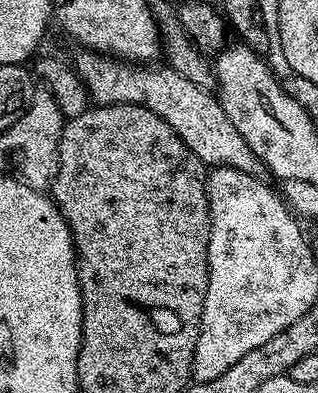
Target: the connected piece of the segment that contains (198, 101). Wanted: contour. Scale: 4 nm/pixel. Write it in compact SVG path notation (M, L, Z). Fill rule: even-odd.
M110 56L87 57L91 58L85 59L81 65L81 77L92 103L101 106L137 104L149 108L149 112L161 116L161 120L165 120L165 124L181 136L183 143L201 159L204 166L228 166L256 176L264 173L263 162L255 155L253 148L245 144L245 136L241 136L233 120L225 116L225 108L221 108L218 97L211 90L185 80L185 76L173 72L166 64L160 65L160 70L151 70L155 68Z

